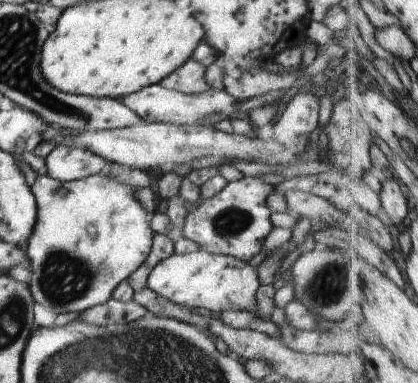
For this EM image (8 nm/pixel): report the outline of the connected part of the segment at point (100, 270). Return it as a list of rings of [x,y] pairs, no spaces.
[[[105,171],[69,182],[39,174],[41,176],[32,183],[32,193],[38,201],[38,225],[26,247],[32,269],[32,295],[34,301],[55,314],[82,313],[106,303],[120,282],[146,261],[155,233],[150,227],[151,215],[136,197],[138,186],[114,181]]]

